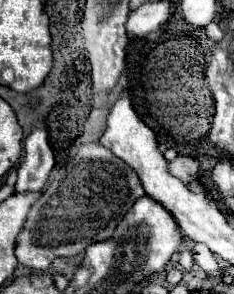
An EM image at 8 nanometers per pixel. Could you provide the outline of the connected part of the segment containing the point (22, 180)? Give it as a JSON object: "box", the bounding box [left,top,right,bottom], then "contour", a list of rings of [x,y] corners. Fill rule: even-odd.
{"box":[16,128,56,192],"contour":[[[34,128],[24,140],[24,158],[18,166],[16,192],[40,192],[54,164],[56,162],[48,142],[48,132],[44,128]]]}

